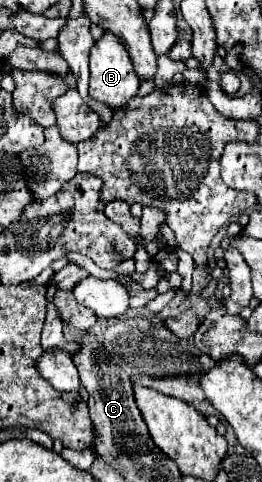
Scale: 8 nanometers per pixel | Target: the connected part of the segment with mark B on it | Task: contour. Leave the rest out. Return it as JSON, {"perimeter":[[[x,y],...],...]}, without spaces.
{"perimeter":[[[105,32],[105,36],[101,40],[95,42],[95,46],[91,48],[91,82],[89,82],[89,96],[97,102],[107,104],[109,108],[117,110],[117,108],[127,108],[129,100],[137,94],[139,90],[139,76],[135,74],[135,68],[131,64],[131,58],[125,50],[125,46],[121,44],[121,40],[115,34]]]}

